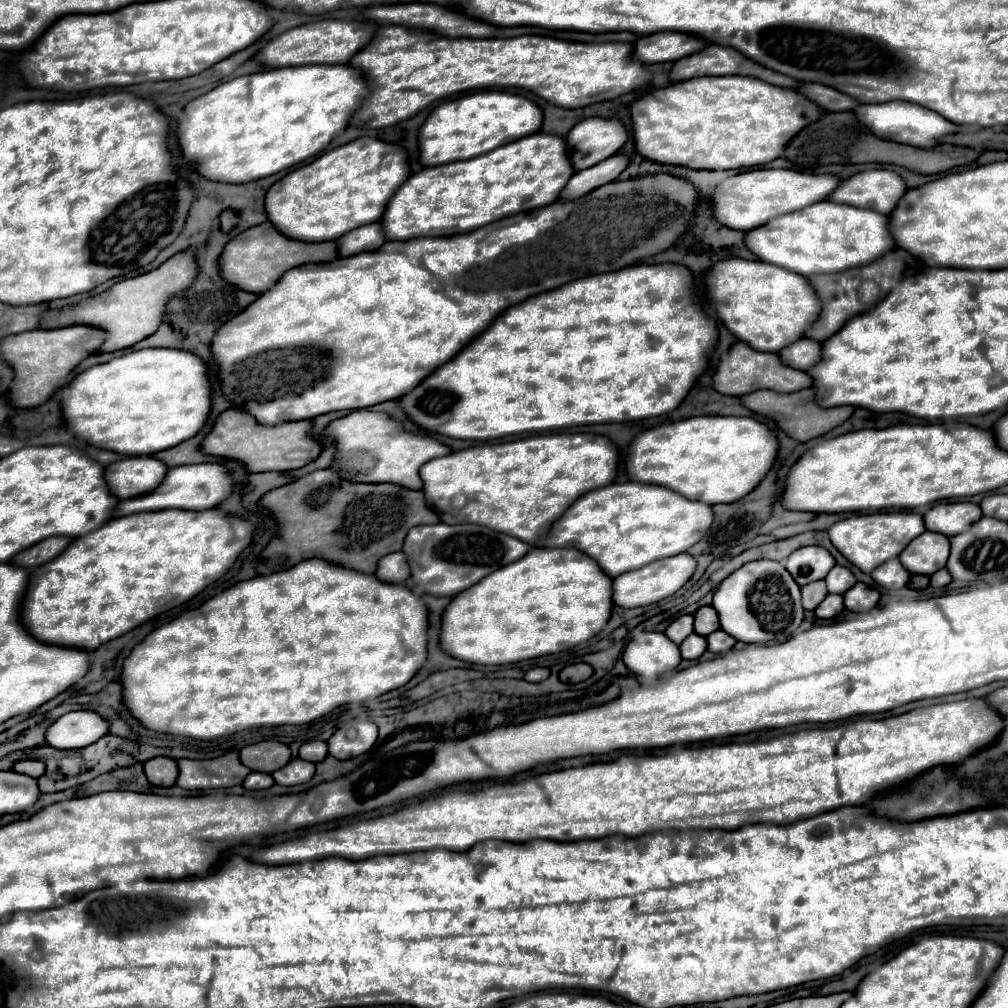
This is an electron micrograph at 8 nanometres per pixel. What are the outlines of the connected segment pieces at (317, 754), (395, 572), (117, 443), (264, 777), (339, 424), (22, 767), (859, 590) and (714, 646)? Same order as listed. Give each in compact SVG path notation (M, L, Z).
M313 740L299 748L299 758L309 762L321 762L325 760L325 756L327 756L327 744L323 740Z
M393 552L387 554L379 560L375 576L381 582L389 582L389 584L403 584L409 578L409 566L405 560L403 552Z
M145 348L79 372L63 390L63 424L87 444L125 456L155 454L195 436L209 414L207 366L191 352Z
M251 772L251 774L245 778L243 786L245 786L247 790L267 790L267 788L273 786L273 778L271 778L269 774L263 774L263 772Z
M355 410L343 418L333 420L325 430L323 436L335 440L335 460L331 462L331 470L337 472L341 478L351 482L391 482L403 488L421 490L419 468L439 456L447 456L451 448L439 444L435 438L425 434L409 434L391 420L383 412L371 410Z
M23 760L23 762L17 762L17 764L13 766L13 770L19 772L19 774L27 774L27 776L39 778L39 776L43 776L43 772L45 772L45 764L39 762L39 760Z
M857 582L849 592L843 594L845 598L845 608L851 612L867 612L877 606L879 602L879 592L875 588L865 586L863 582Z
M717 630L717 632L713 632L713 634L707 636L707 650L711 650L713 654L727 652L727 650L733 648L733 644L735 644L735 638L729 636L723 630Z

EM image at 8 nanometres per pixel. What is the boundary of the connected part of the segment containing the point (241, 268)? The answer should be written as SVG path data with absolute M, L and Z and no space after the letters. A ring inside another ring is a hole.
M263 222L253 228L247 228L245 232L237 234L233 240L227 242L223 254L219 256L219 270L221 270L221 278L225 278L227 284L241 288L245 292L261 294L269 290L273 282L277 282L277 278L281 278L283 272L287 272L289 268L295 268L307 262L329 262L335 258L337 258L335 242L309 244L309 242L291 240L279 234L273 224Z

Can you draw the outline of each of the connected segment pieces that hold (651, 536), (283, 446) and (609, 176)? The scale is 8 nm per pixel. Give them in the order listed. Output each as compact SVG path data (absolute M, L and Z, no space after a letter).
M639 482L609 484L577 498L577 502L573 502L573 506L535 546L577 548L579 552L591 556L609 578L615 578L653 560L685 552L701 540L701 536L705 536L709 520L713 520L711 506L687 500L669 488Z
M229 408L223 414L219 414L219 418L215 420L215 426L203 438L199 450L209 456L239 460L239 462L243 462L243 466L249 474L251 472L271 472L271 470L285 472L285 470L301 468L319 456L321 446L309 436L309 430L311 430L309 420L285 422L279 426L261 426L253 420L253 416L249 416L241 410Z
M611 156L611 158L603 160L601 164L595 164L587 170L575 172L575 176L569 178L569 184L565 184L565 188L561 190L561 196L557 200L569 202L569 200L575 200L575 198L589 194L591 190L595 190L603 184L613 182L625 170L627 162L629 160L623 156Z

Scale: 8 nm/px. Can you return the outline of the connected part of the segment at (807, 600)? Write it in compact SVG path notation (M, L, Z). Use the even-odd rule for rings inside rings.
M813 582L801 588L801 604L805 610L815 610L817 604L821 604L821 600L827 596L827 588L825 582Z

